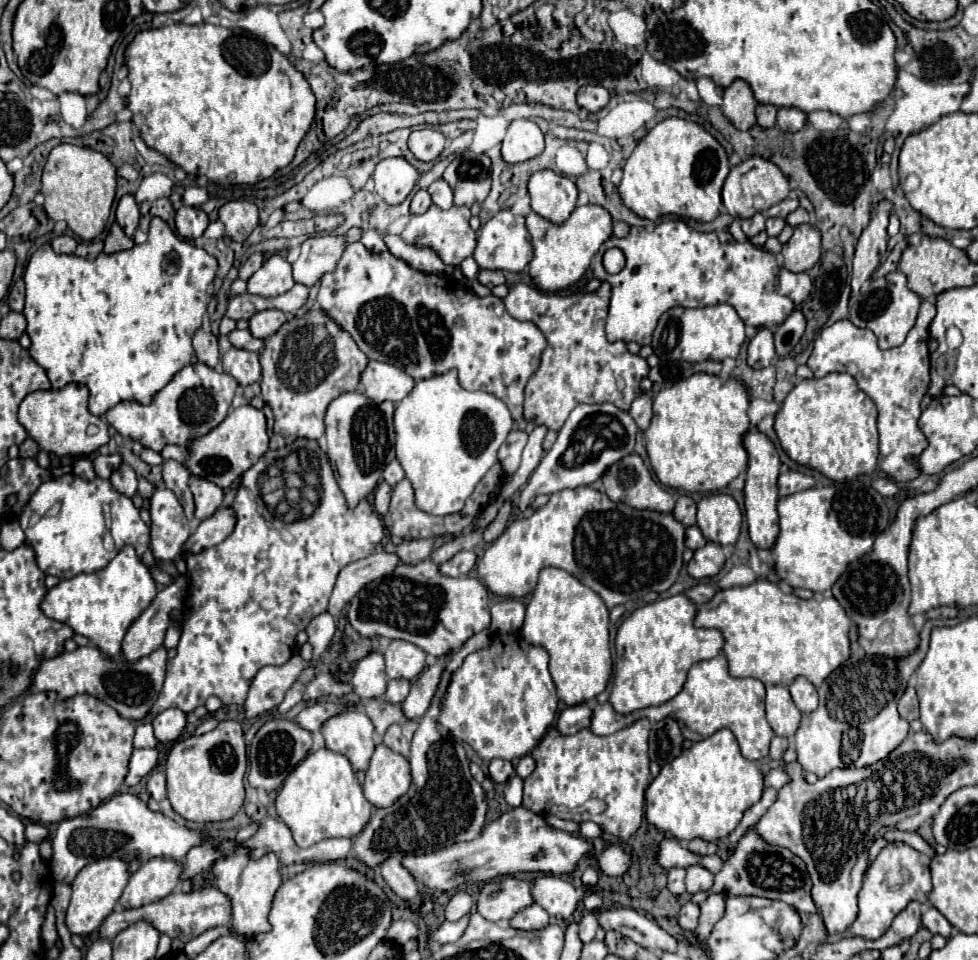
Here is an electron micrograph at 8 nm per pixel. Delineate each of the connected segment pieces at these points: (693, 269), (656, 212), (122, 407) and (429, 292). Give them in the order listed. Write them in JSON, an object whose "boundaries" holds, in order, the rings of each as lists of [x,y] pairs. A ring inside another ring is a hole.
{"boundaries":[[[[664,221],[652,233],[632,227],[622,239],[608,239],[594,255],[592,271],[596,279],[608,281],[612,287],[606,317],[610,343],[636,341],[638,345],[650,345],[660,315],[678,305],[708,307],[728,303],[746,325],[756,329],[776,327],[794,311],[794,303],[778,293],[780,265],[770,251],[750,241],[738,243],[728,231],[698,233],[684,221]],[[610,247],[618,247],[626,257],[626,267],[618,275],[608,275],[602,267],[602,255]]],[[[670,117],[638,141],[624,165],[618,191],[624,205],[642,219],[656,221],[662,215],[678,215],[694,221],[714,221],[720,213],[720,193],[728,171],[728,155],[708,131],[694,121]]],[[[196,363],[194,367],[192,365],[186,365],[182,371],[178,371],[174,375],[174,379],[164,387],[160,389],[152,403],[150,405],[140,405],[138,401],[120,401],[116,407],[112,407],[104,419],[124,437],[130,437],[134,441],[140,441],[144,447],[148,449],[154,449],[154,451],[162,451],[164,445],[168,443],[174,443],[174,445],[186,445],[190,439],[196,439],[196,437],[202,437],[204,433],[212,431],[216,425],[220,425],[220,421],[226,417],[230,405],[232,405],[232,397],[236,393],[236,379],[226,375],[226,373],[218,373],[214,369],[210,369],[208,365],[202,365],[202,363]]],[[[352,243],[344,249],[336,269],[320,279],[318,303],[324,313],[336,321],[336,325],[352,335],[356,345],[370,359],[396,365],[414,377],[414,381],[458,369],[458,379],[464,389],[480,389],[500,397],[510,407],[514,421],[522,421],[524,389],[528,379],[540,367],[540,355],[546,347],[546,341],[536,325],[514,319],[504,309],[502,299],[494,295],[478,297],[456,279],[416,271],[388,251],[372,253],[362,243]]]]}

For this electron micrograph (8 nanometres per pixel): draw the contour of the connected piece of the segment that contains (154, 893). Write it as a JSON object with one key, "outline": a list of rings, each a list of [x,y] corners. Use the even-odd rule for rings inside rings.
{"outline":[[[150,859],[130,875],[128,885],[120,897],[124,909],[136,909],[152,901],[164,899],[180,883],[182,865],[168,859]]]}

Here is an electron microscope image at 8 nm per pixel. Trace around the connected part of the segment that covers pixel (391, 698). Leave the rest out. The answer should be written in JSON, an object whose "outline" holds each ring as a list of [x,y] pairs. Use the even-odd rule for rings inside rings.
{"outline":[[[392,679],[388,681],[388,691],[386,691],[386,701],[388,703],[402,703],[410,691],[410,681],[408,679]]]}

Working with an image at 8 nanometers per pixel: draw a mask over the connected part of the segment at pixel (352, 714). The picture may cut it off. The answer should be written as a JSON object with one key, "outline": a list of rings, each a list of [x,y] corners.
{"outline":[[[344,711],[342,715],[328,719],[322,727],[322,735],[326,739],[326,747],[346,755],[356,773],[368,769],[368,761],[376,745],[372,739],[374,725],[368,721],[364,711]]]}

